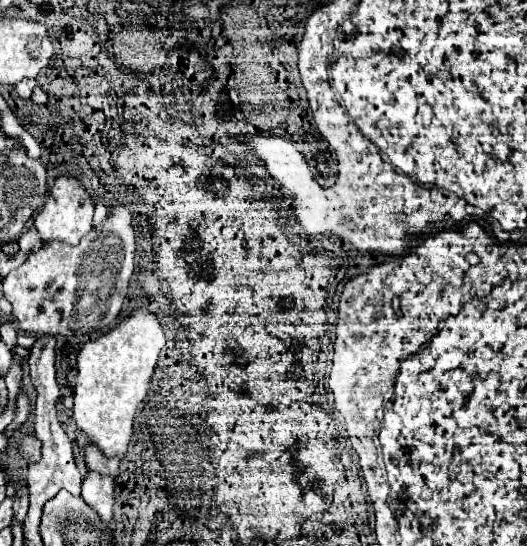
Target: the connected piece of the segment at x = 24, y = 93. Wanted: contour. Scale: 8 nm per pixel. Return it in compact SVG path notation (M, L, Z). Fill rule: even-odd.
M24 79L22 83L18 83L18 85L16 85L18 101L26 101L26 99L30 99L34 87L36 87L36 79Z

